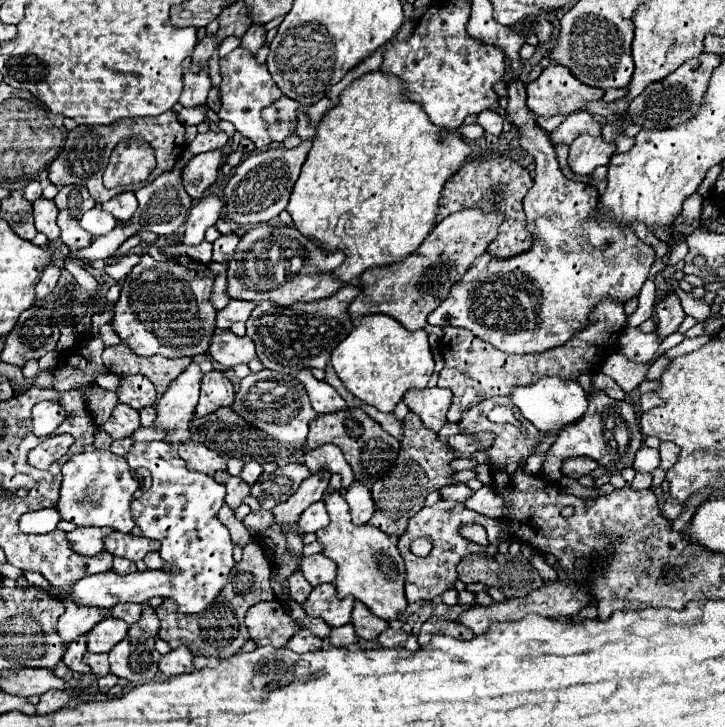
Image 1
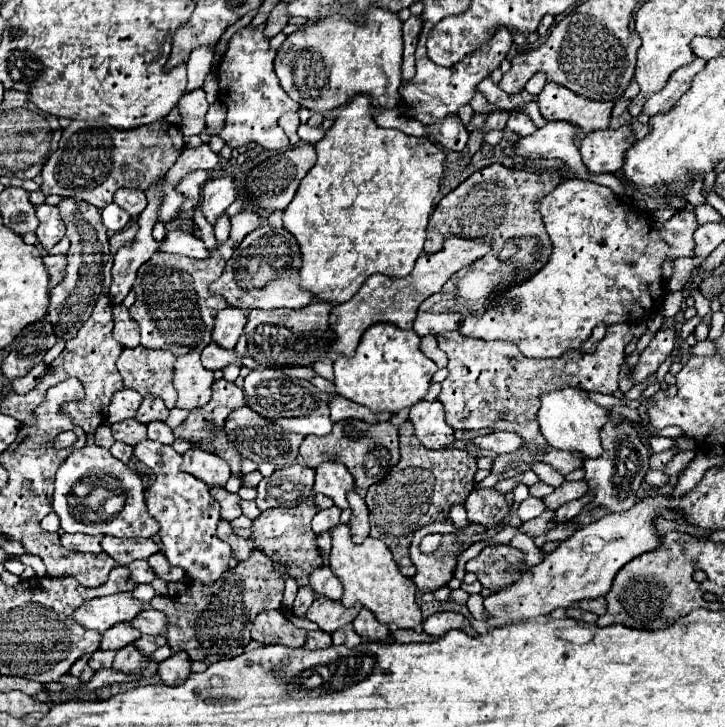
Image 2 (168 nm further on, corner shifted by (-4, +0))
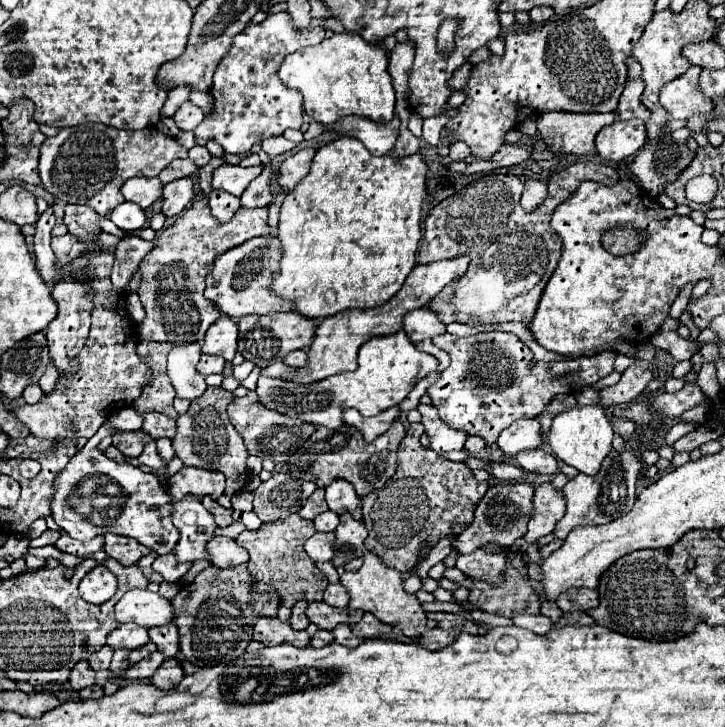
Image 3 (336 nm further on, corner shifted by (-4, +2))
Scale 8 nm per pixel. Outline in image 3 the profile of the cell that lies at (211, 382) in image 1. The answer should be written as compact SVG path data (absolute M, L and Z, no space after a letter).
M209 386L197 402L191 402L189 410L177 418L177 434L173 438L173 448L177 458L185 466L201 466L209 470L221 470L227 478L227 494L233 496L249 480L247 474L247 450L243 446L241 434L231 426L227 418L227 406L233 400L233 392L223 386Z

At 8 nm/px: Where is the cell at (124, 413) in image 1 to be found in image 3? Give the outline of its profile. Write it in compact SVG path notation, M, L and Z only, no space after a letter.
M137 430L137 432L115 432L113 434L113 444L129 458L137 458L145 444L151 442L151 436L145 434L143 430Z

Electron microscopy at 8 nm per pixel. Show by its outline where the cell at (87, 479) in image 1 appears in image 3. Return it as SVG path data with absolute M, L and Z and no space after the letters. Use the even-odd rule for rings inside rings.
M109 420L103 422L103 426L97 430L95 436L87 440L87 444L69 460L69 464L57 474L55 484L53 484L53 500L51 500L51 516L55 518L57 526L65 530L69 536L77 540L91 540L97 534L121 534L121 536L131 536L145 544L147 548L155 550L157 554L169 554L173 550L173 544L177 544L177 528L169 522L171 510L171 498L167 490L159 484L159 480L153 474L145 474L139 468L135 468L129 462L115 462L109 460L97 446L105 436L114 434L113 424ZM89 476L99 476L105 480L113 480L115 484L121 486L119 496L111 496L111 500L95 508L91 496L81 494L81 484Z

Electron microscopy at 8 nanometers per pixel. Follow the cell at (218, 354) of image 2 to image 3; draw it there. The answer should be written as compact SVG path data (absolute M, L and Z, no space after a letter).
M201 354L201 360L197 364L197 370L201 374L221 374L225 368L225 360L217 358L217 356L209 356L209 354Z

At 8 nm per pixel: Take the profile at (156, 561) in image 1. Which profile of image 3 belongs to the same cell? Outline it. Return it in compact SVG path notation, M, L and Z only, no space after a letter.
M173 554L157 556L155 562L153 562L153 570L159 572L165 578L165 582L177 582L189 570L189 566L191 566L189 562L183 562L183 564L177 562L173 558Z

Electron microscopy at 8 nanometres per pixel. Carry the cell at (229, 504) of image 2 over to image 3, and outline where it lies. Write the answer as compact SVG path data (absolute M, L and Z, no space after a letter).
M203 496L201 498L201 502L203 502L203 506L205 508L209 508L209 512L215 516L215 522L217 522L217 526L229 526L231 522L233 522L233 510L231 508L223 508L217 500L213 500L211 496Z

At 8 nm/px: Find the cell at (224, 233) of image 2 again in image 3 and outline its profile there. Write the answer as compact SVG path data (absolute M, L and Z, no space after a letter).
M217 190L211 192L209 196L209 208L213 218L217 218L219 222L229 222L233 218L233 214L239 210L239 198L233 198L231 194L221 194Z

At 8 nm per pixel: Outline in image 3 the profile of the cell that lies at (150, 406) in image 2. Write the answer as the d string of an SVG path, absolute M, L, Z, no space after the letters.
M145 412L143 416L143 430L151 434L155 440L161 436L173 438L175 434L175 420L171 420L167 414L161 412Z

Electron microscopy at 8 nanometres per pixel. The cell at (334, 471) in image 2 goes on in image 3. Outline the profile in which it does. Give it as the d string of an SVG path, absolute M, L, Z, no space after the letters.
M337 478L325 486L325 500L333 512L351 512L355 518L361 518L361 498L357 498L357 492L347 480Z

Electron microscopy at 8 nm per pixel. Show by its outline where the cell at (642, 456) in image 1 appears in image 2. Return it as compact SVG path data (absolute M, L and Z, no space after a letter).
M653 436L651 438L651 450L653 452L663 452L663 450L669 450L675 446L675 440L673 438L663 438L663 436Z

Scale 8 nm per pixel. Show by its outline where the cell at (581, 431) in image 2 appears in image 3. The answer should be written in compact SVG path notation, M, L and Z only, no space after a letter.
M591 404L591 406L573 406L557 414L545 438L551 452L565 464L575 466L579 472L597 474L601 462L611 452L611 440L613 440L613 432L609 432L609 420L605 410L607 408L601 404Z

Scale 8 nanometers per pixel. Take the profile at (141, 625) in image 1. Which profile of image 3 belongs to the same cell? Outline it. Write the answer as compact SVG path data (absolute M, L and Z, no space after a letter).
M149 642L149 644L145 644L145 646L141 646L141 648L135 648L135 650L131 650L131 654L129 654L129 660L131 662L139 662L139 660L143 660L143 658L147 658L151 652L155 652L157 650L157 646L153 646L153 642Z

